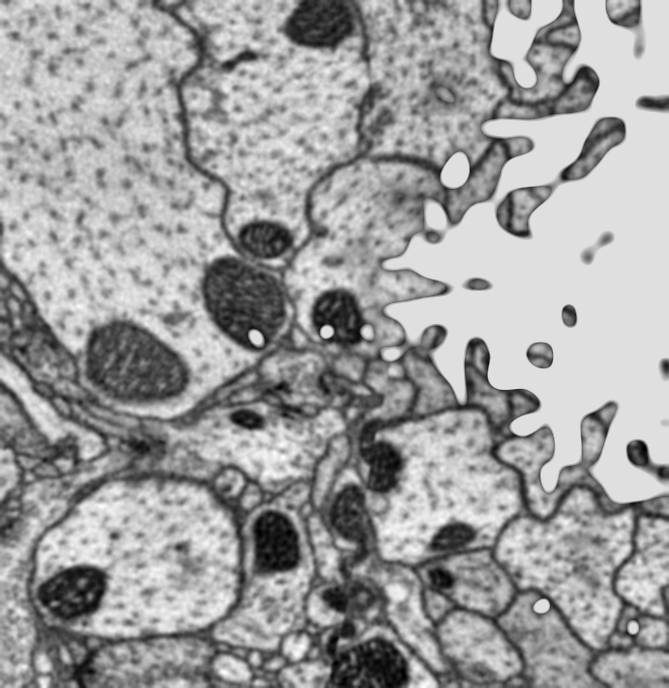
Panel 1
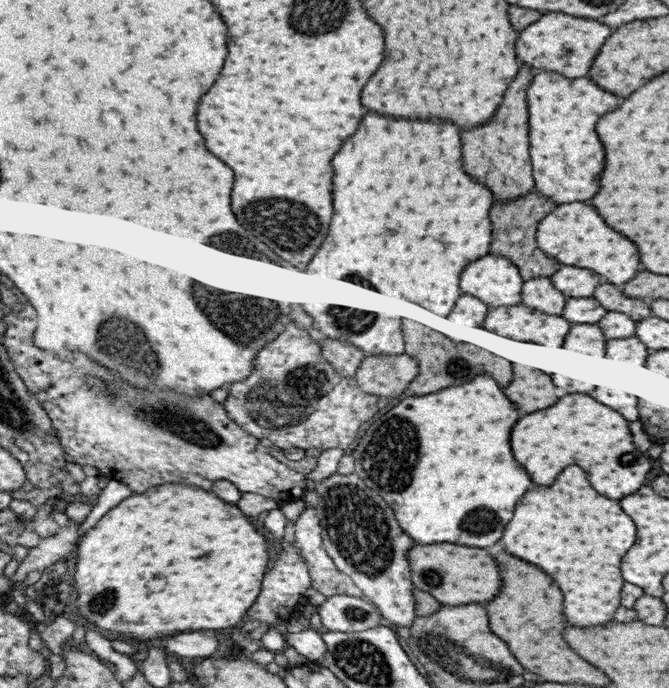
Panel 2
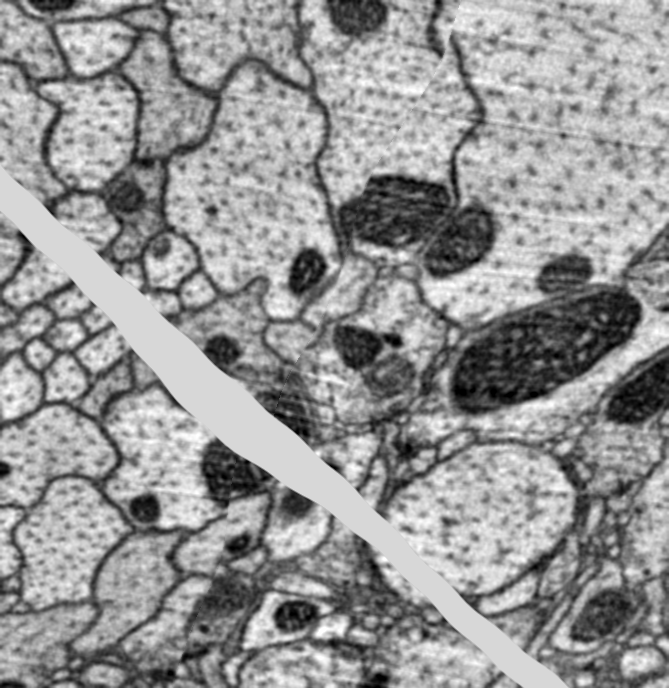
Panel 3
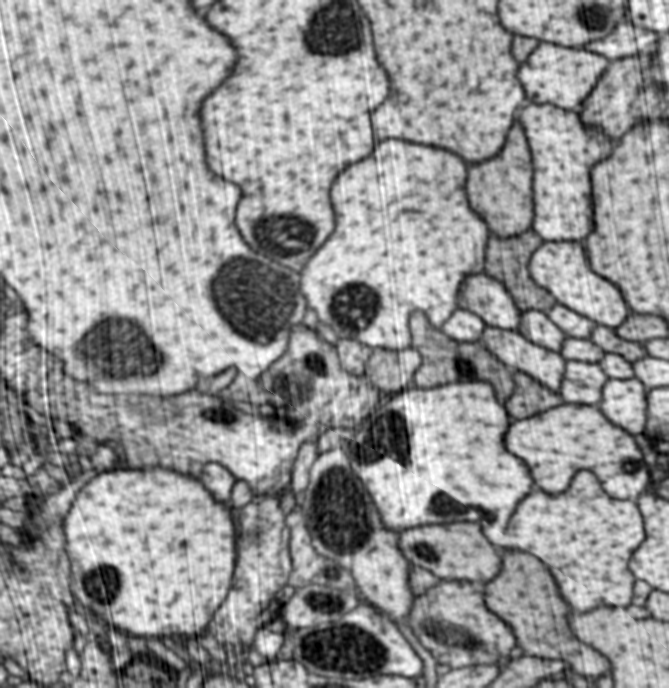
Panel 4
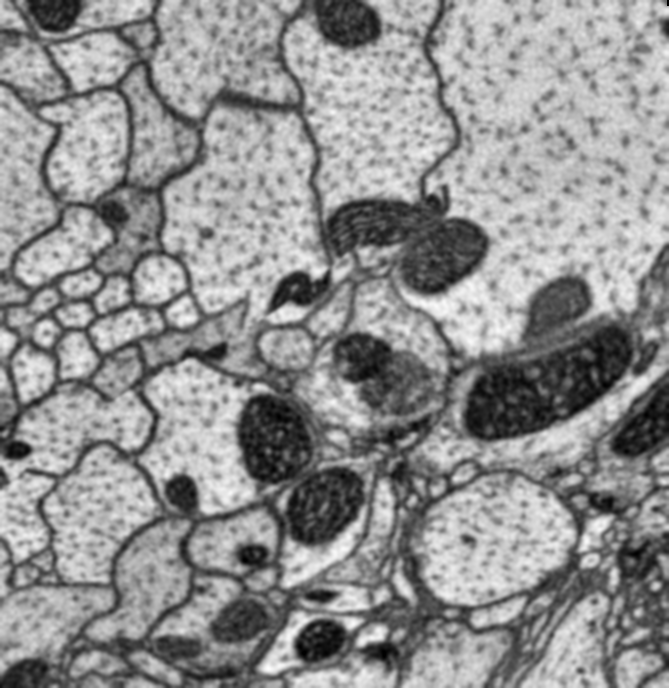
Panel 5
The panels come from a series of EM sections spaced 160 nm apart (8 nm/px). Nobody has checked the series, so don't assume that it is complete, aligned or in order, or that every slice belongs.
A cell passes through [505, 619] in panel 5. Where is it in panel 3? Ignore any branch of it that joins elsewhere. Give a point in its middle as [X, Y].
[521, 592]

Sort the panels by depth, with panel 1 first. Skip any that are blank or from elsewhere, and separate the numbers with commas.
1, 4, 2, 5, 3

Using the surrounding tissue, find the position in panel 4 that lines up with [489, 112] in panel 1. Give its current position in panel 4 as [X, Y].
[500, 119]

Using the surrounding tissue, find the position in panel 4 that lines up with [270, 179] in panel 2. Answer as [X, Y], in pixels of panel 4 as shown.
[278, 190]

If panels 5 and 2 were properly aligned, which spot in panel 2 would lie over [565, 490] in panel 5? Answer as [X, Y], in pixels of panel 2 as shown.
[105, 500]

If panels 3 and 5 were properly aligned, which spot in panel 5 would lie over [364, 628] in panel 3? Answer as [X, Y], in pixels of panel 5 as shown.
[391, 630]

